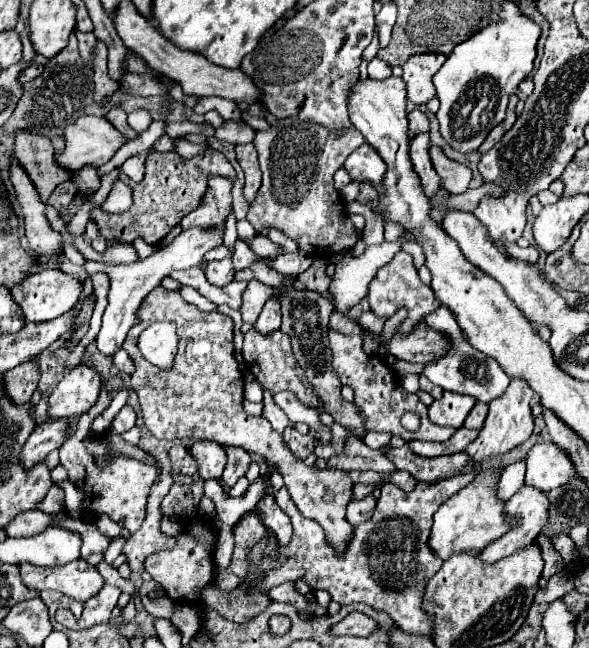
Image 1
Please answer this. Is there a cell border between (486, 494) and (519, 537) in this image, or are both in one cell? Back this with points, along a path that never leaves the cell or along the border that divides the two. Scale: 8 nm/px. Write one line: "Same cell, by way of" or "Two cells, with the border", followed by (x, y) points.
Two cells, with the border (482, 551), (484, 551), (488, 544), (491, 544), (500, 536), (521, 524), (520, 515), (512, 516), (505, 511), (507, 501)

